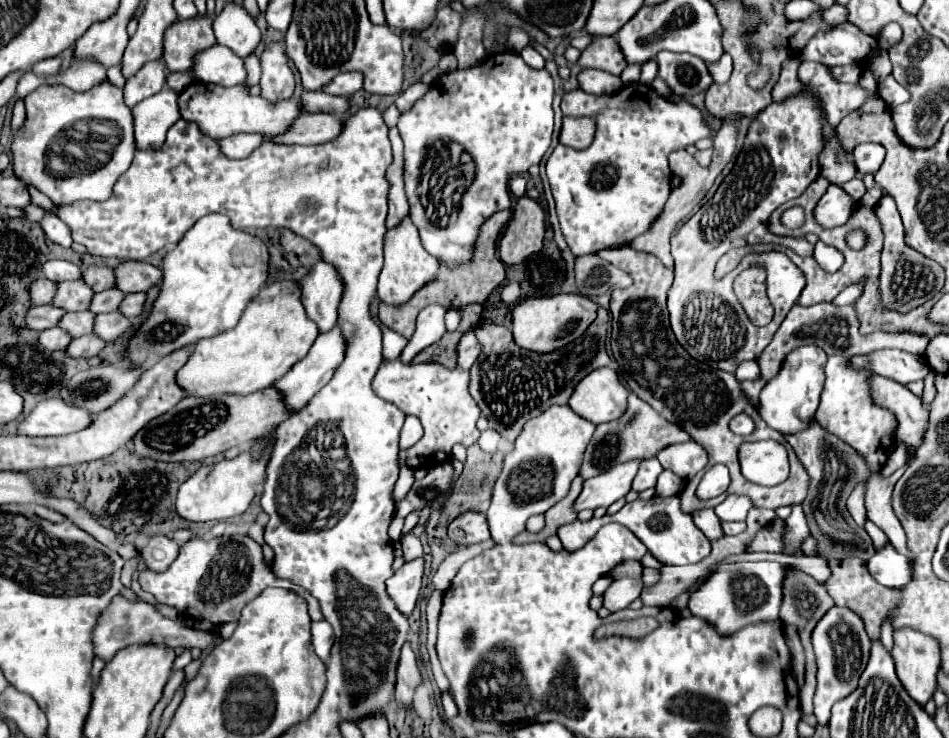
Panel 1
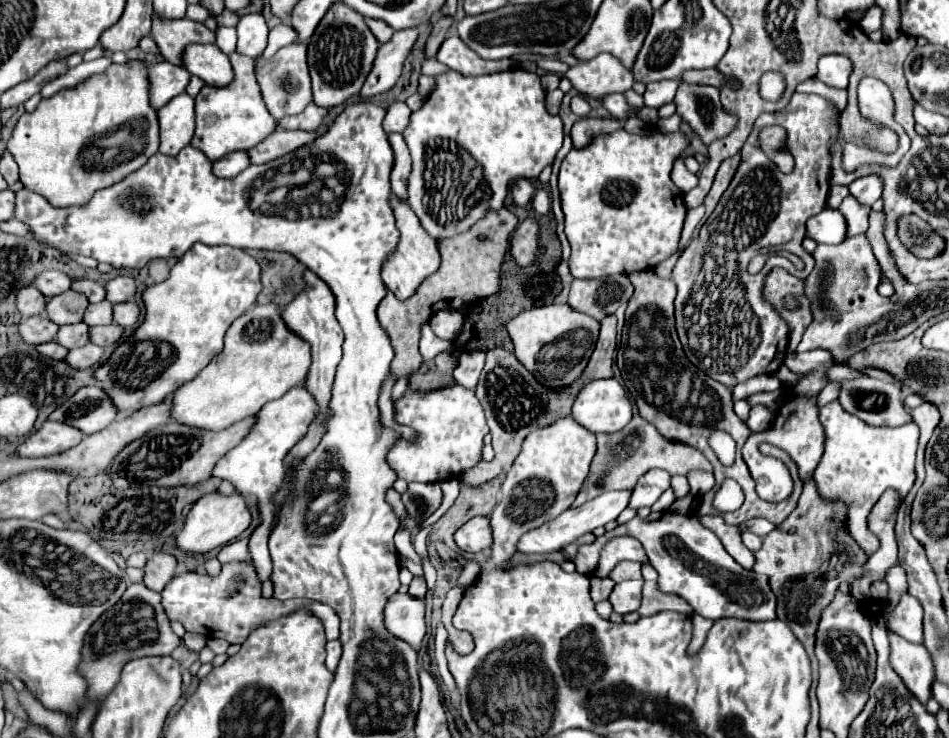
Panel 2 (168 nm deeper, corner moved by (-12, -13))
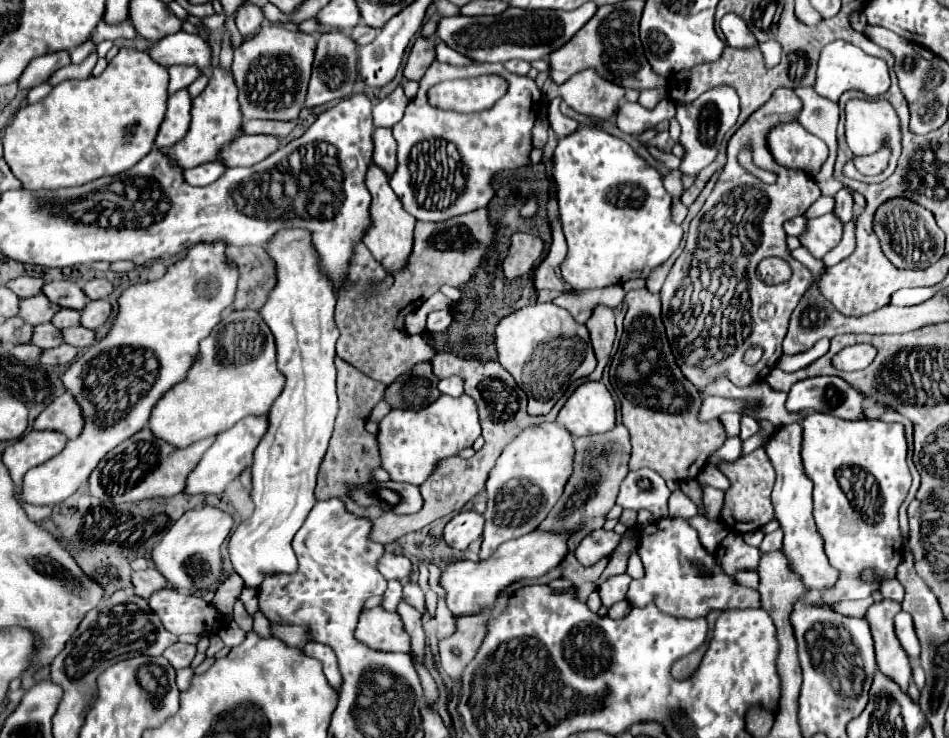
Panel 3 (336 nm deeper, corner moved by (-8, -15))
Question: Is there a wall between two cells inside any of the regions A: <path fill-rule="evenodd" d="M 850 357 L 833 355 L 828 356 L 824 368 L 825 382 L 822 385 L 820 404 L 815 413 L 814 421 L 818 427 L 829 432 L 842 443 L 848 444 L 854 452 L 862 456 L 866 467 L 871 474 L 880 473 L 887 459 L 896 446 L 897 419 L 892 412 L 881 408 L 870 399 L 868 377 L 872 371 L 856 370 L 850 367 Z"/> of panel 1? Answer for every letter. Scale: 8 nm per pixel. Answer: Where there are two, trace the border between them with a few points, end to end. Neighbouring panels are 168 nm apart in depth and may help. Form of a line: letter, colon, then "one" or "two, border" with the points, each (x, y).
A: one

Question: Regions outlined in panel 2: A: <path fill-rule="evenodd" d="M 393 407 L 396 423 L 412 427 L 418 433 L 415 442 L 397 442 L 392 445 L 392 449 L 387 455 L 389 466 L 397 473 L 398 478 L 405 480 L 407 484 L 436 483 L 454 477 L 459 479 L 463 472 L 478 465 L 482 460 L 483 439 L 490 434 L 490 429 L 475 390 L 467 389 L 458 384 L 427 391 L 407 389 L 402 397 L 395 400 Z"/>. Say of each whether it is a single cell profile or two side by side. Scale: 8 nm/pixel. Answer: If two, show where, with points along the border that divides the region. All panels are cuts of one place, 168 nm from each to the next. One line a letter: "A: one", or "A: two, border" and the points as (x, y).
A: one

